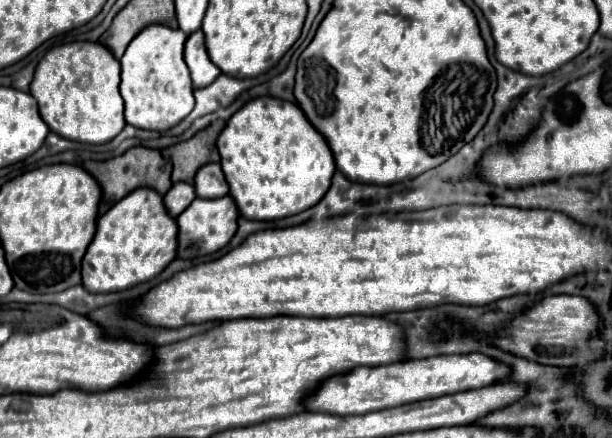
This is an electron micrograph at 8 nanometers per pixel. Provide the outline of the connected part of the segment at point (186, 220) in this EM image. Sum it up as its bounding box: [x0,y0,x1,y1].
[177,195,239,259]

